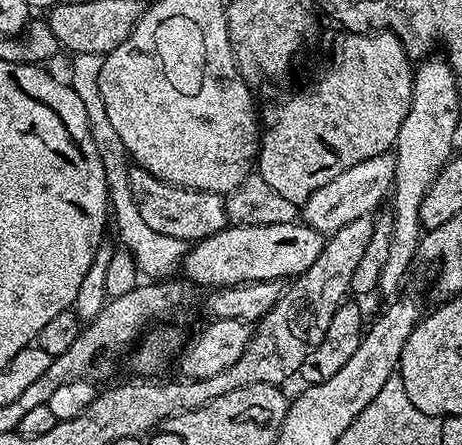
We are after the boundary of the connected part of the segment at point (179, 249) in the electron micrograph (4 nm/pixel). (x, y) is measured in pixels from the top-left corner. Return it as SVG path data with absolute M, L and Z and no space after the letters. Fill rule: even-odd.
M76 53L73 60L73 80L71 86L75 94L79 94L79 102L83 102L83 110L87 110L87 118L91 126L91 138L95 138L95 146L99 150L99 158L103 162L103 170L107 174L109 187L109 203L111 205L111 220L117 223L116 239L122 240L124 251L132 253L137 263L138 273L150 281L157 282L169 278L173 272L182 267L187 251L186 241L179 238L167 238L163 234L151 230L143 217L139 215L139 206L135 206L135 198L131 198L129 185L130 157L123 146L123 138L115 134L115 126L111 126L111 118L107 118L107 110L103 106L103 98L99 94L99 70L105 61L99 54Z

